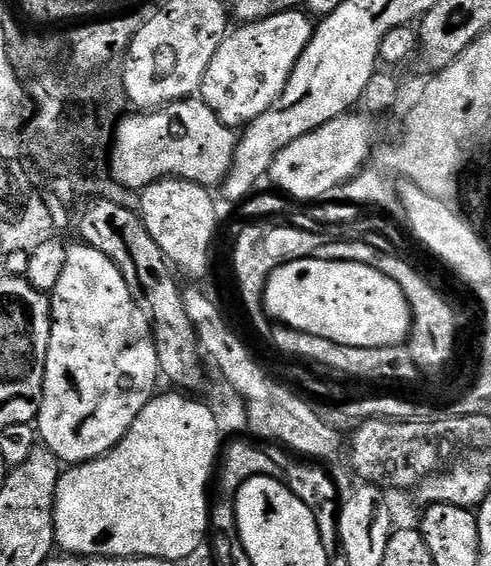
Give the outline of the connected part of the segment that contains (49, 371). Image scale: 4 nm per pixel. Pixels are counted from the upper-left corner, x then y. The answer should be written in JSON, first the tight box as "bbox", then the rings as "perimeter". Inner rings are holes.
{"bbox":[35,242,159,466],"perimeter":[[[77,242],[74,248],[70,247],[65,254],[63,274],[59,274],[59,282],[53,287],[51,293],[51,307],[53,310],[53,325],[51,326],[51,342],[47,346],[47,362],[45,363],[45,377],[43,378],[43,394],[41,395],[41,409],[37,411],[35,427],[44,447],[50,448],[57,455],[57,459],[65,466],[86,464],[89,460],[98,460],[106,456],[112,448],[127,434],[127,430],[139,418],[143,406],[147,406],[158,391],[159,369],[157,367],[157,347],[153,341],[153,334],[149,330],[149,320],[143,314],[143,310],[131,298],[131,290],[127,290],[127,282],[123,274],[119,274],[119,266],[107,258],[99,250],[95,250],[90,244]]]}

